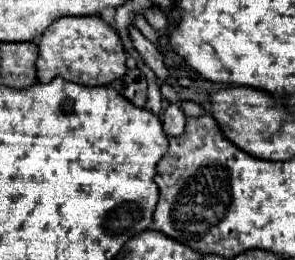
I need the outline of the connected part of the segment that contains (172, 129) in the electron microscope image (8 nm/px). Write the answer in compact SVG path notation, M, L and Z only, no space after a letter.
M171 103L171 105L165 109L161 121L163 121L163 129L165 129L167 135L181 135L183 129L185 129L185 113L183 113L183 109L181 109L179 105L175 105L175 103Z

